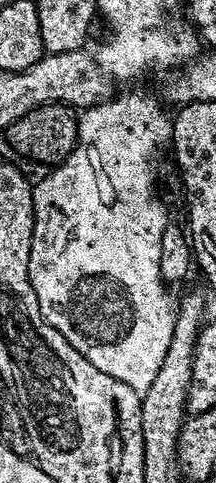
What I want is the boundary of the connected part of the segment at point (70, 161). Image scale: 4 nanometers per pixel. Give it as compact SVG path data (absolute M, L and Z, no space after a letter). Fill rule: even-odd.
M121 94L110 97L104 102L99 102L95 106L90 106L80 115L77 124L77 146L71 152L71 156L67 156L67 160L59 166L52 167L48 171L49 174L41 183L36 183L33 186L33 210L35 211L35 232L31 240L31 260L29 261L29 275L31 276L31 284L35 288L35 296L39 300L39 306L43 312L43 316L47 320L47 324L54 326L62 336L71 344L71 348L75 348L87 360L91 360L91 364L95 364L95 368L99 368L99 372L107 372L107 376L115 376L115 380L123 380L123 384L127 384L131 389L138 392L144 392L147 388L151 388L151 382L155 380L155 374L159 372L159 368L163 364L163 358L167 356L167 350L173 339L173 329L177 323L177 311L175 309L175 302L169 299L169 294L166 283L161 277L161 268L159 266L160 245L163 244L163 228L167 225L167 218L165 218L165 206L161 202L153 203L153 161L157 158L157 146L168 147L173 137L173 123L170 115L165 115L165 110L153 98L148 98L145 94Z

